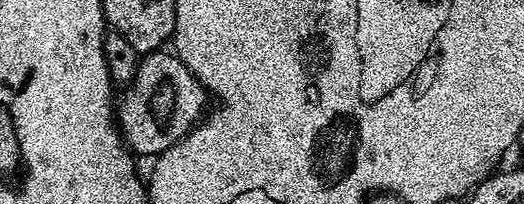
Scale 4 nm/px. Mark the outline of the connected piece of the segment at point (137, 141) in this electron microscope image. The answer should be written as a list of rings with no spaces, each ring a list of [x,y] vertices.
[[[171,51],[146,54],[140,60],[135,78],[120,93],[123,94],[120,97],[118,94],[117,97],[119,132],[132,154],[148,159],[169,151],[169,147],[177,144],[186,133],[190,133],[204,120],[207,101],[209,102],[209,94],[198,77]]]

